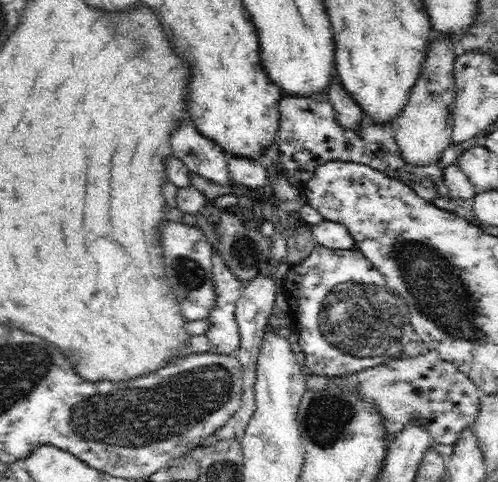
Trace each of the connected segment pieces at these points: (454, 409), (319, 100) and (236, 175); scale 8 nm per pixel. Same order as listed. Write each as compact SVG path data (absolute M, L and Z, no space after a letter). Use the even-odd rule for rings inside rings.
M419 355L391 360L345 378L307 376L307 390L323 390L331 385L350 389L363 400L371 402L382 419L384 431L394 436L410 424L424 426L430 438L438 444L453 445L462 431L473 427L479 412L482 392L452 362Z
M327 91L302 97L286 95L279 102L280 120L275 136L275 146L280 153L280 173L288 177L288 183L304 190L314 176L317 166L330 161L340 161L347 149L349 133L336 120Z
M231 155L228 168L233 180L249 189L254 190L269 184L267 167L260 158L251 159Z

